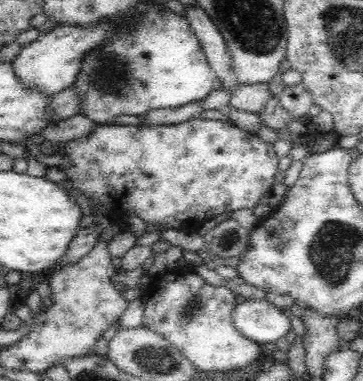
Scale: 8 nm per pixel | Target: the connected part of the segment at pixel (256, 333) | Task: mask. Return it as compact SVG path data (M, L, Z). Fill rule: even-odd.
M246 300L233 309L233 324L251 341L275 344L291 331L291 322L284 310L263 300Z

